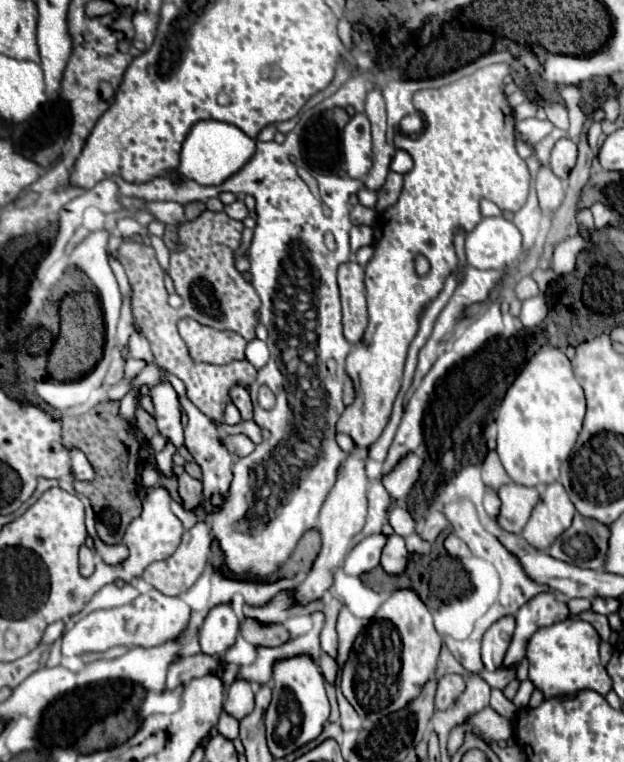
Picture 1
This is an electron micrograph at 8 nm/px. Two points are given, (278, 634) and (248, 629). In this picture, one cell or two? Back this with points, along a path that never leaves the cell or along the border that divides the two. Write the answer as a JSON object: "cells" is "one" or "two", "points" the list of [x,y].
{"cells":"one","points":[[263,631]]}

